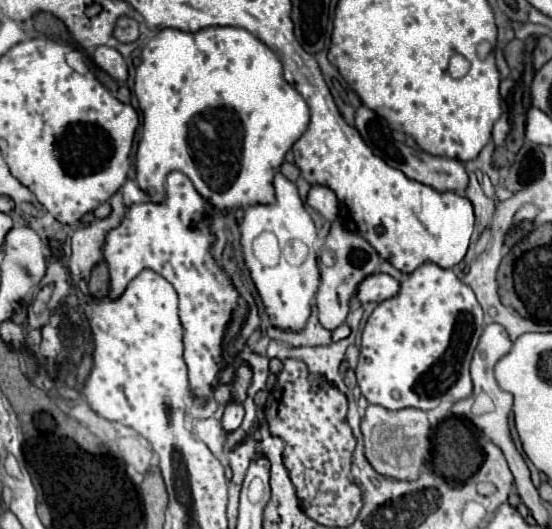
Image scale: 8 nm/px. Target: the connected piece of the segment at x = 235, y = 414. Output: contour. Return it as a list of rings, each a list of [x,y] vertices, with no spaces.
[[[239,403],[225,405],[225,415],[221,419],[221,425],[223,425],[225,433],[233,433],[235,429],[239,429],[241,421],[243,421],[243,415],[245,415],[243,405],[239,405]]]

